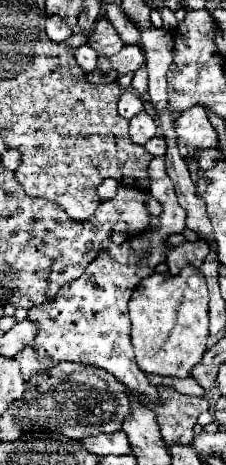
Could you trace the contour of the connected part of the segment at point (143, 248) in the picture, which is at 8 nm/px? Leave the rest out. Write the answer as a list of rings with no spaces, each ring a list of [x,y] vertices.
[[[154,158],[150,162],[148,176],[150,176],[150,192],[162,204],[160,226],[148,228],[146,232],[140,234],[132,234],[124,244],[114,244],[112,240],[104,240],[102,252],[96,256],[94,262],[90,262],[90,266],[78,280],[66,284],[66,288],[62,288],[62,292],[58,292],[58,296],[54,296],[50,304],[42,304],[38,308],[28,310],[28,320],[36,322],[38,332],[36,338],[16,356],[24,382],[28,382],[38,372],[44,372],[68,360],[104,368],[106,372],[122,380],[122,384],[126,384],[130,390],[142,392],[150,400],[158,400],[156,386],[148,382],[146,374],[138,368],[134,360],[130,344],[128,300],[134,288],[140,284],[140,280],[154,274],[154,268],[166,260],[166,254],[172,248],[168,244],[168,238],[174,232],[178,234],[184,232],[186,212],[176,200],[174,182],[166,174],[164,158]]]

